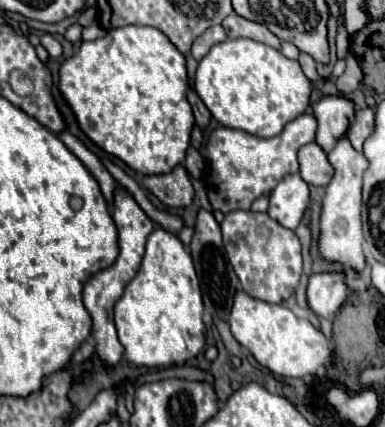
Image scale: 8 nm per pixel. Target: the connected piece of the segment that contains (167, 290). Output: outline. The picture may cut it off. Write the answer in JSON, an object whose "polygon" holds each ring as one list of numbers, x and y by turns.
{"polygon":[[157,228,147,238,141,268,115,304,115,326,131,368,183,364,203,350,205,324,201,288,193,260,175,234]]}

